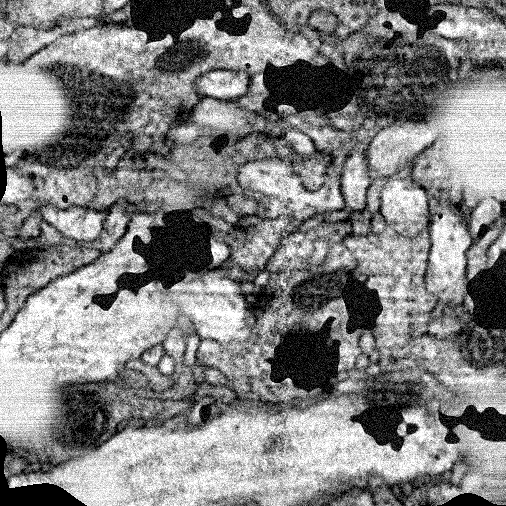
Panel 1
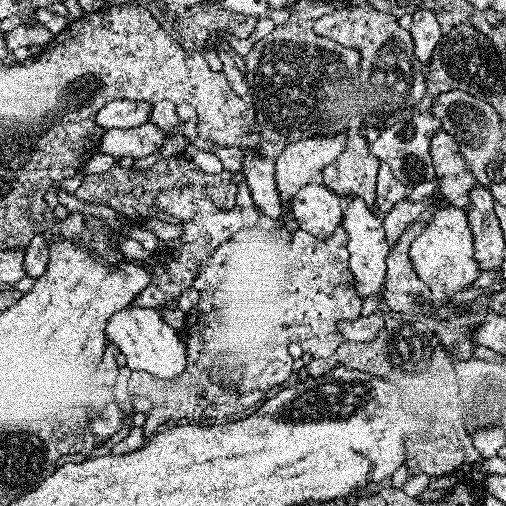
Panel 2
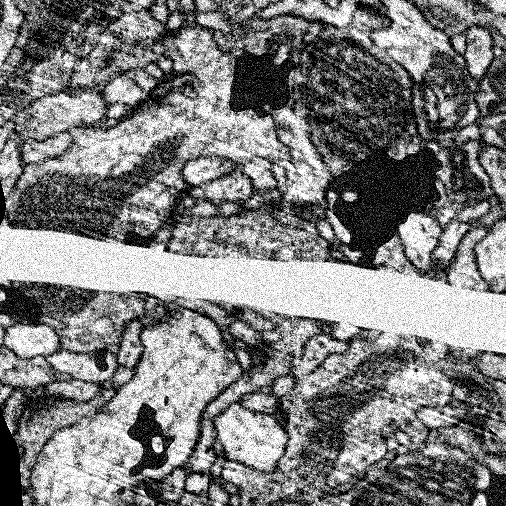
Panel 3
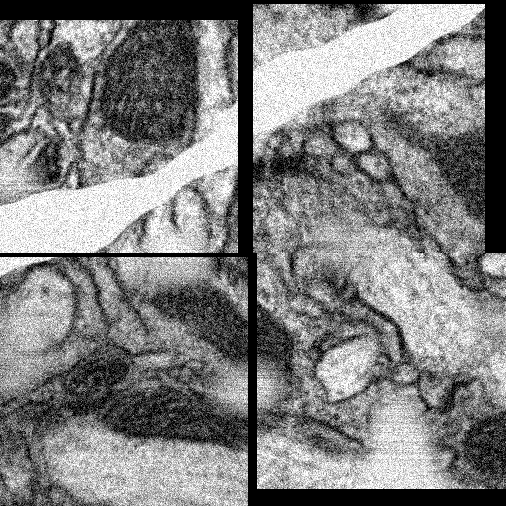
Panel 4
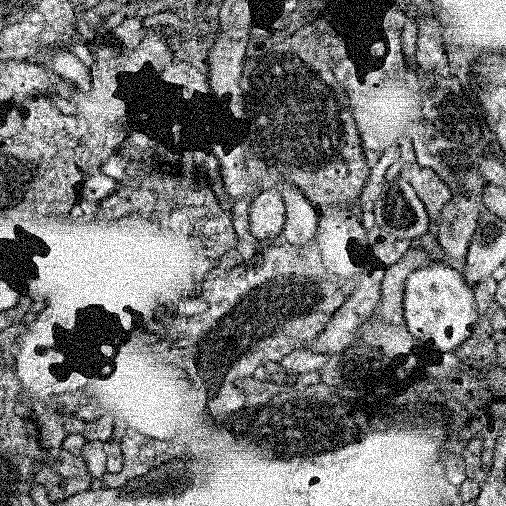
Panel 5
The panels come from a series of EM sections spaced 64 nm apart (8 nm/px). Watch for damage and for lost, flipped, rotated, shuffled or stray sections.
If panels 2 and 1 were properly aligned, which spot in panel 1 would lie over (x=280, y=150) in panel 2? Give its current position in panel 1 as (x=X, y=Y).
(x=371, y=135)

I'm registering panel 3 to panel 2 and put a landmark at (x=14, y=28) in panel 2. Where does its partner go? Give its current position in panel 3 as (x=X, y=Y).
(x=102, y=90)

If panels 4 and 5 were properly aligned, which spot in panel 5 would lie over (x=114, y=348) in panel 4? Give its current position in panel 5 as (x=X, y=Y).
(x=357, y=346)

